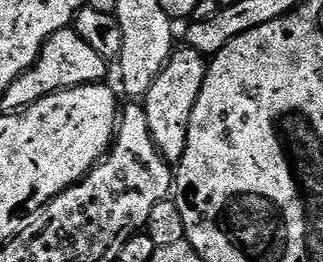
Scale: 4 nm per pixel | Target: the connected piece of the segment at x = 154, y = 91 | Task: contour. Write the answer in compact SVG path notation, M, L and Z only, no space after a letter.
M179 48L170 54L170 60L160 71L156 83L152 83L145 95L144 108L148 119L148 131L159 153L171 163L176 163L182 157L186 146L186 125L190 121L190 112L194 100L198 97L198 86L202 84L207 64L207 58L195 49Z

